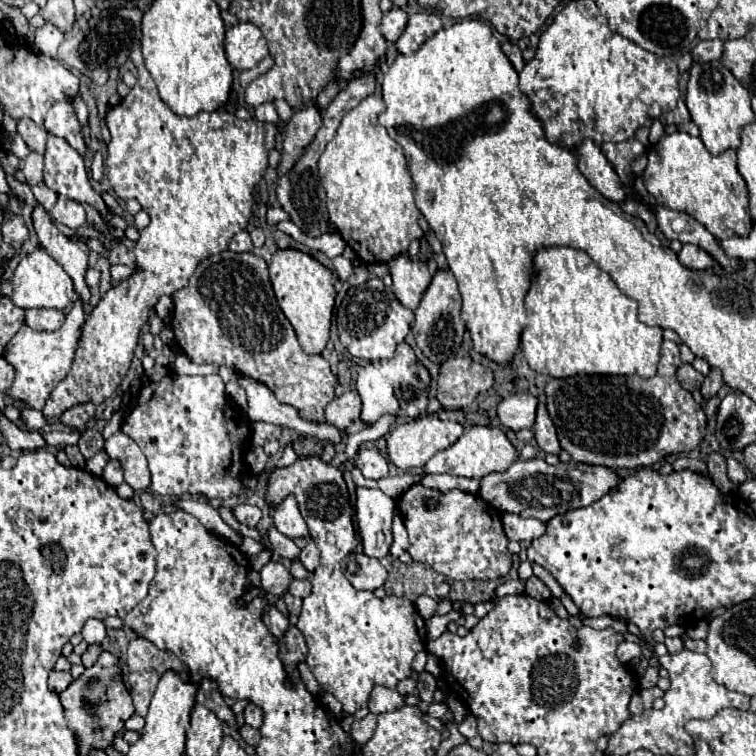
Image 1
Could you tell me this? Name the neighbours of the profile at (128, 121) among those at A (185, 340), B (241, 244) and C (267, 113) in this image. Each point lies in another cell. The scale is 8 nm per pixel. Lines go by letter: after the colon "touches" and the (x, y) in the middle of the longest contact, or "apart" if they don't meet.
A: touches (196, 267)
B: touches (233, 236)
C: touches (264, 121)

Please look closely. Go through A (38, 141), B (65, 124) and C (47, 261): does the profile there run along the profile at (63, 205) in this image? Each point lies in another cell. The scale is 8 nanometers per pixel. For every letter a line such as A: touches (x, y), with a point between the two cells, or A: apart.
A: apart
B: apart
C: apart

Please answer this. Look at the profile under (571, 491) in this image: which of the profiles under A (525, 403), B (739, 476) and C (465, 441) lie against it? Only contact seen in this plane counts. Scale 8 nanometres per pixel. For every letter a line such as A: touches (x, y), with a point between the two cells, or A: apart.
A: apart
B: apart
C: touches (499, 471)

